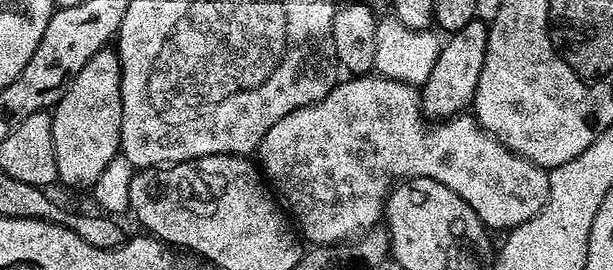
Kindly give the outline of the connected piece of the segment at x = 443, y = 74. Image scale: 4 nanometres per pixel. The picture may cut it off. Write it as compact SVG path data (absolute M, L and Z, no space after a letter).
M477 18L466 22L462 30L451 33L441 43L438 62L434 62L430 78L426 78L426 82L419 89L420 107L425 117L443 122L449 116L461 115L471 105L478 90L478 74L482 74L482 62L486 62L488 24L482 20Z

